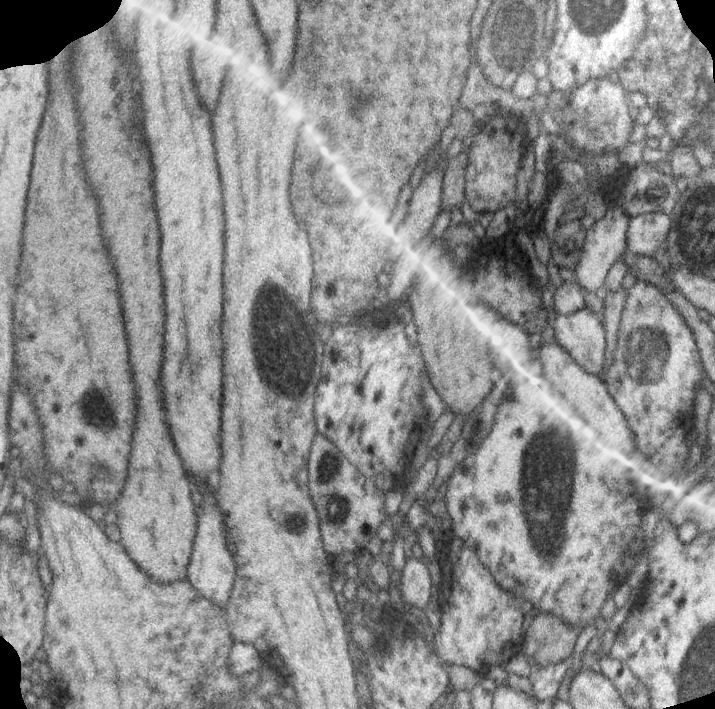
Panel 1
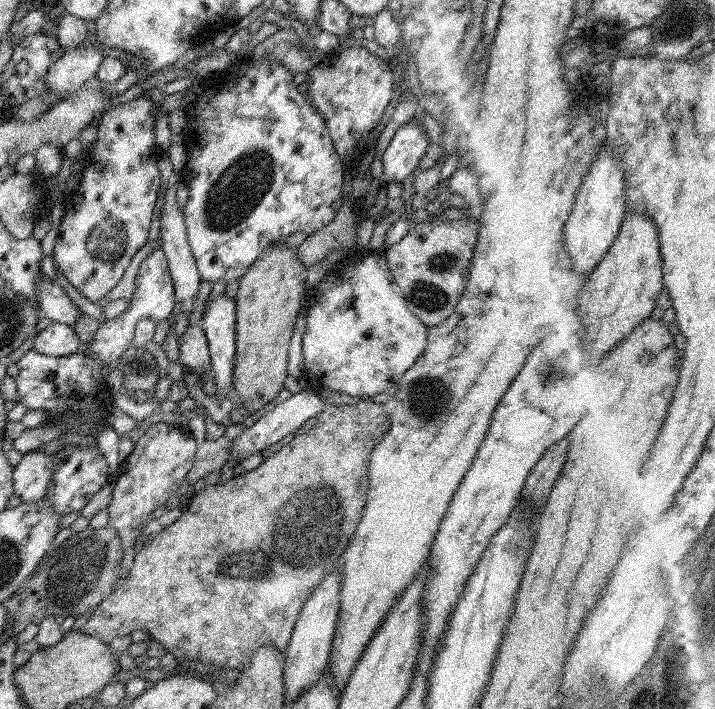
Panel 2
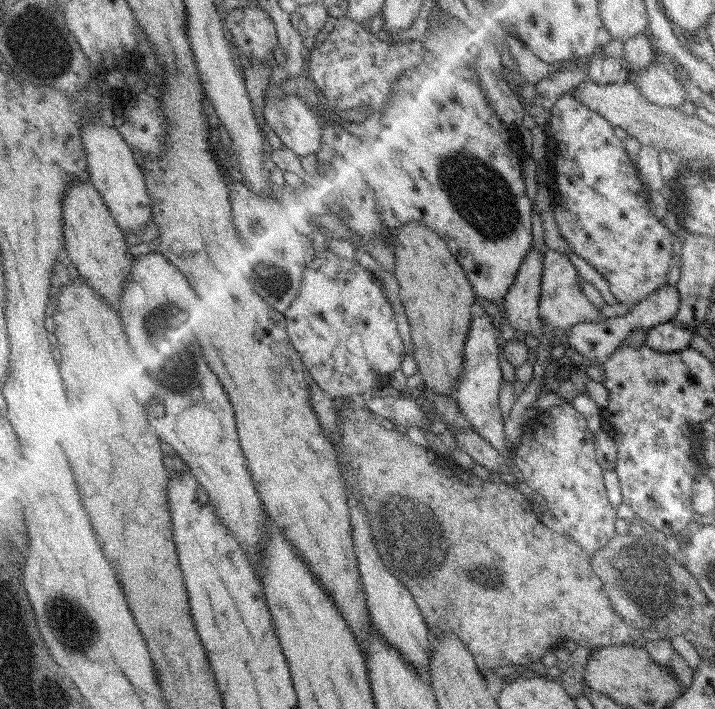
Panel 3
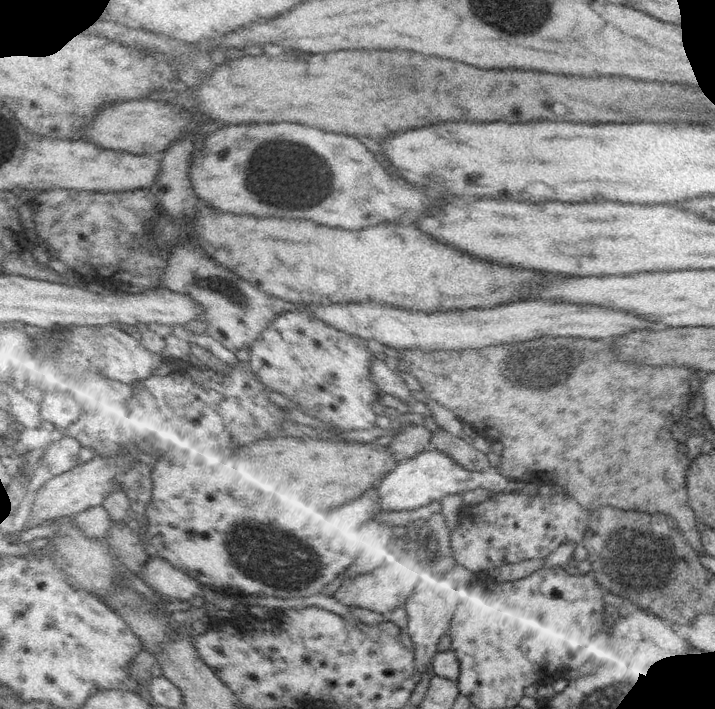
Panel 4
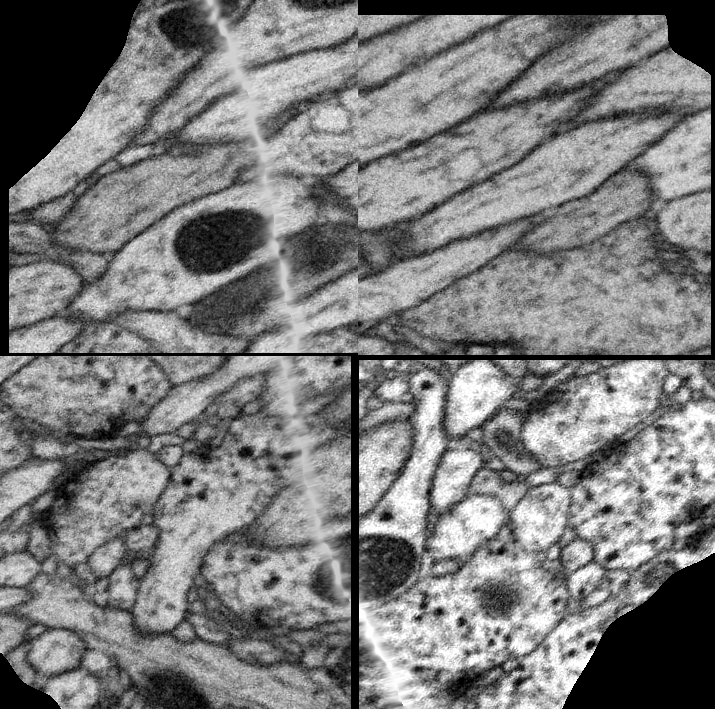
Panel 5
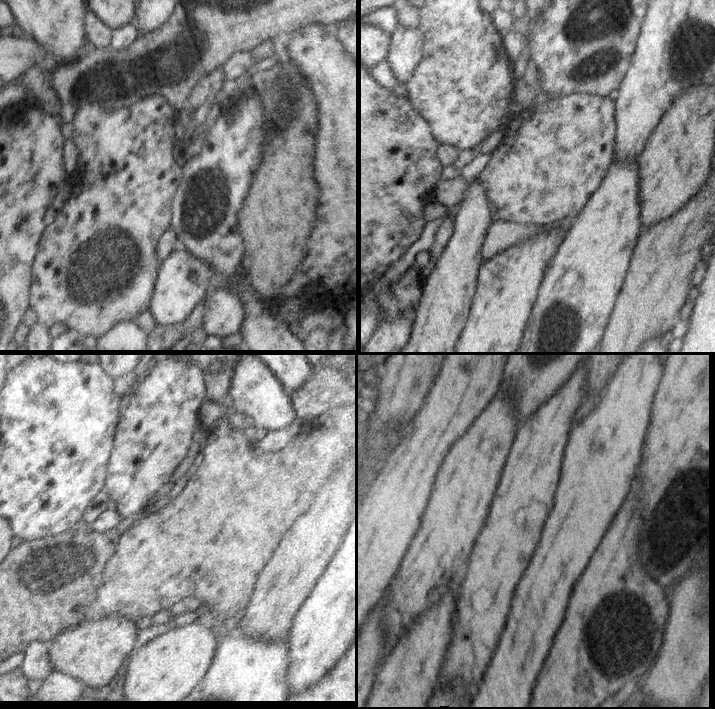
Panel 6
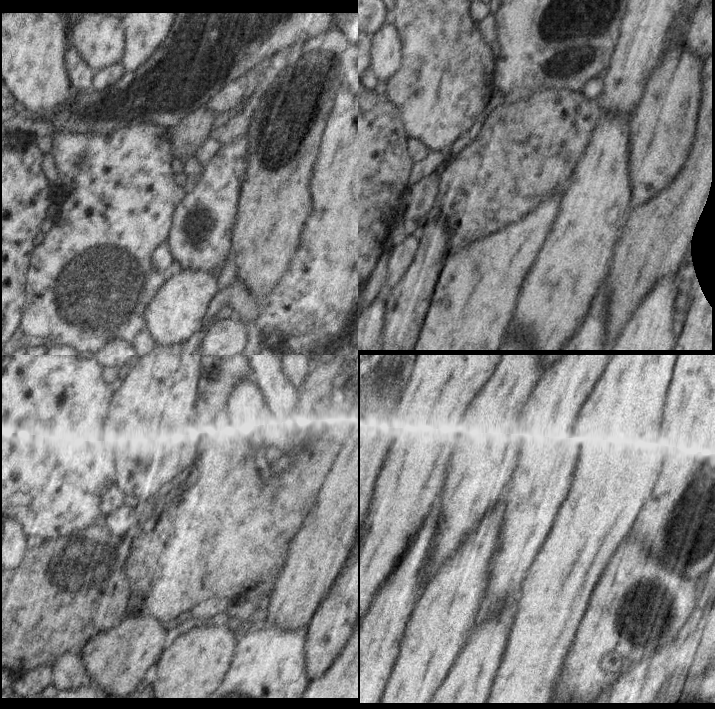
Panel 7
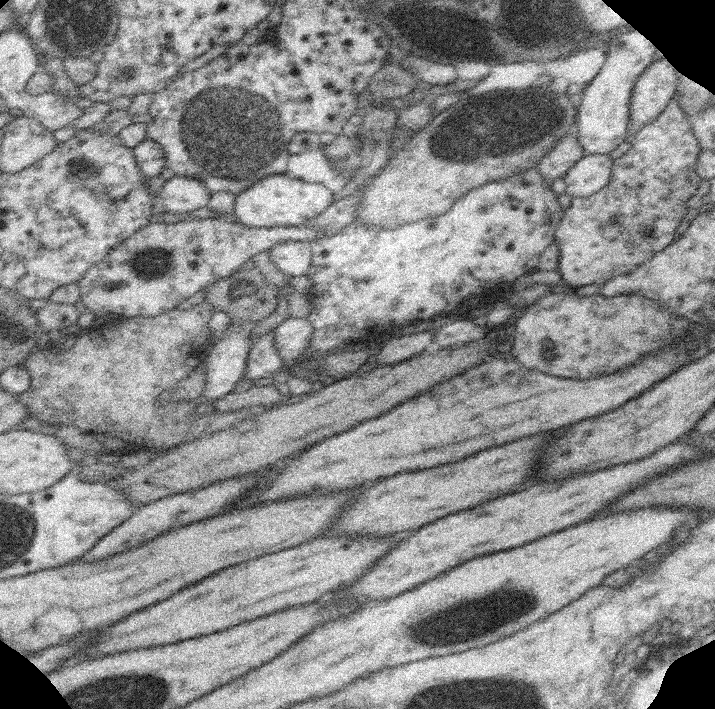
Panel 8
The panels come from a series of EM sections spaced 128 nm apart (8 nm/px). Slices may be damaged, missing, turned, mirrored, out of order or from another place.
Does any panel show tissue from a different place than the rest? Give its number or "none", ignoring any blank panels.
none

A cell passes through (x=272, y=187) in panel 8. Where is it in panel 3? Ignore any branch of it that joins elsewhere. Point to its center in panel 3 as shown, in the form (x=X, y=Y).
(x=561, y=303)

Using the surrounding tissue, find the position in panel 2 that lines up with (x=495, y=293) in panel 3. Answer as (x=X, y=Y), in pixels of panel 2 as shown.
(x=215, y=292)

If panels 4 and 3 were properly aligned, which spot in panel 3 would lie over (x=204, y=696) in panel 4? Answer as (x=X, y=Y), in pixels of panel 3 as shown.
(x=610, y=102)

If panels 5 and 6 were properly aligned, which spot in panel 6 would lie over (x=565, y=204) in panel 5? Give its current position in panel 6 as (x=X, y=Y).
(x=303, y=596)

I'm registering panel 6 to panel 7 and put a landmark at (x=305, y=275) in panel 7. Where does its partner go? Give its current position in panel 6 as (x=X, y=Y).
(x=320, y=247)

